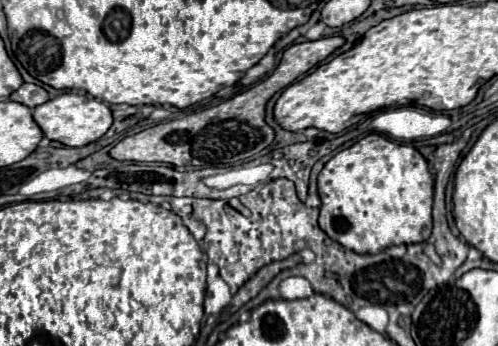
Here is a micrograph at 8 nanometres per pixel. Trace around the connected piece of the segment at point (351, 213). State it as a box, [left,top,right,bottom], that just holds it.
[319,132,433,254]

